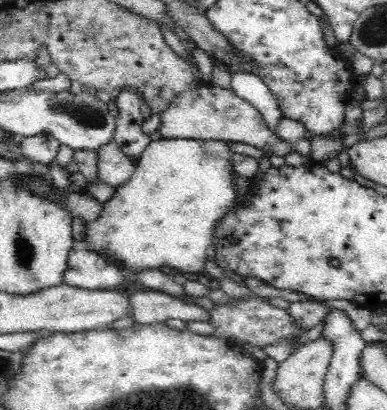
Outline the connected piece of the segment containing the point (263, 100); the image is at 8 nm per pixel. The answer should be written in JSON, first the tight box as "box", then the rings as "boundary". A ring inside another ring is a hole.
{"box":[230,73,283,134],"boundary":[[[232,73],[230,88],[237,96],[260,111],[269,129],[276,134],[276,124],[280,124],[283,118],[282,111],[280,111],[278,100],[275,99],[274,94],[271,94],[270,88],[262,82],[262,79],[254,74]]]}

